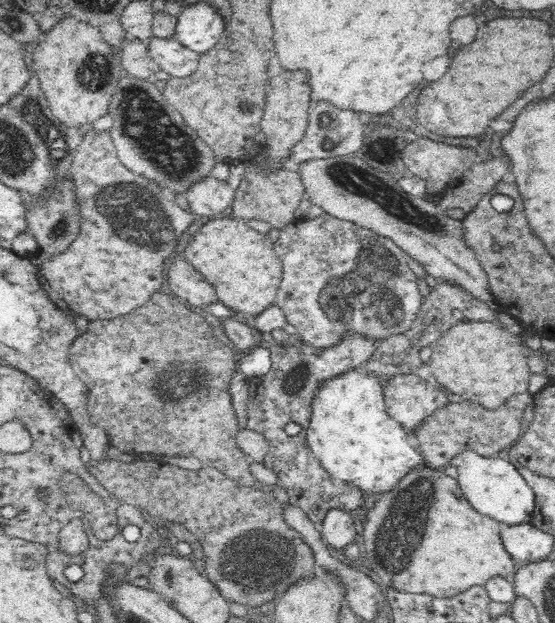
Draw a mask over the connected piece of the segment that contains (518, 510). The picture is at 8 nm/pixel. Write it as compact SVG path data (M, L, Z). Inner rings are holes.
M472 450L461 451L449 463L457 467L457 482L476 511L496 519L502 525L530 522L536 509L534 491L514 464L494 455L484 456Z

